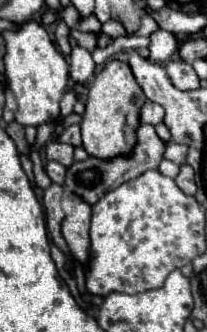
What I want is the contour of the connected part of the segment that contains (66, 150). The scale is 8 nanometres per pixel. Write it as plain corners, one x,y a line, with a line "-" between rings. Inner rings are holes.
50,140
46,144
46,158
48,160
56,160
56,162
62,162
64,166
70,166
74,162
74,146
70,144
64,144
64,142
58,142
58,140

